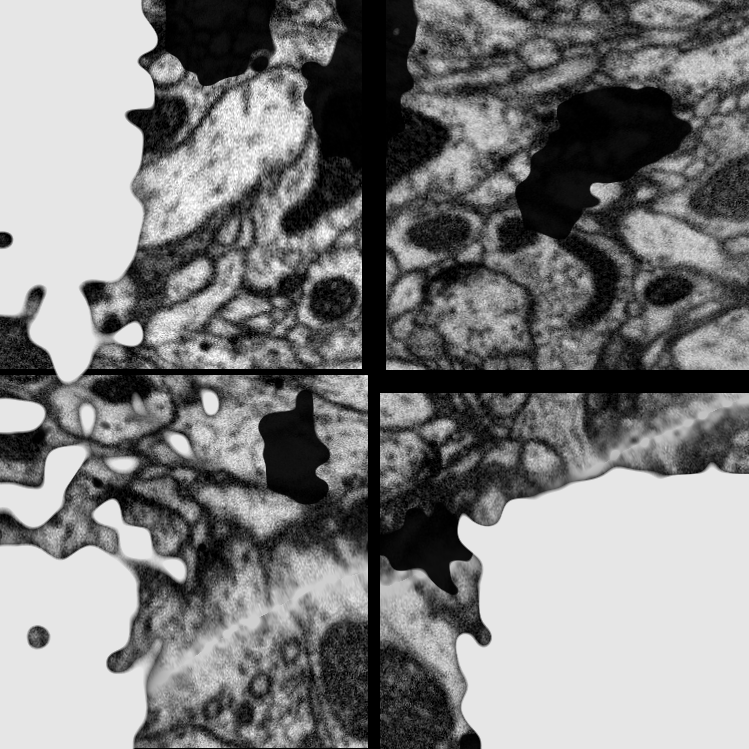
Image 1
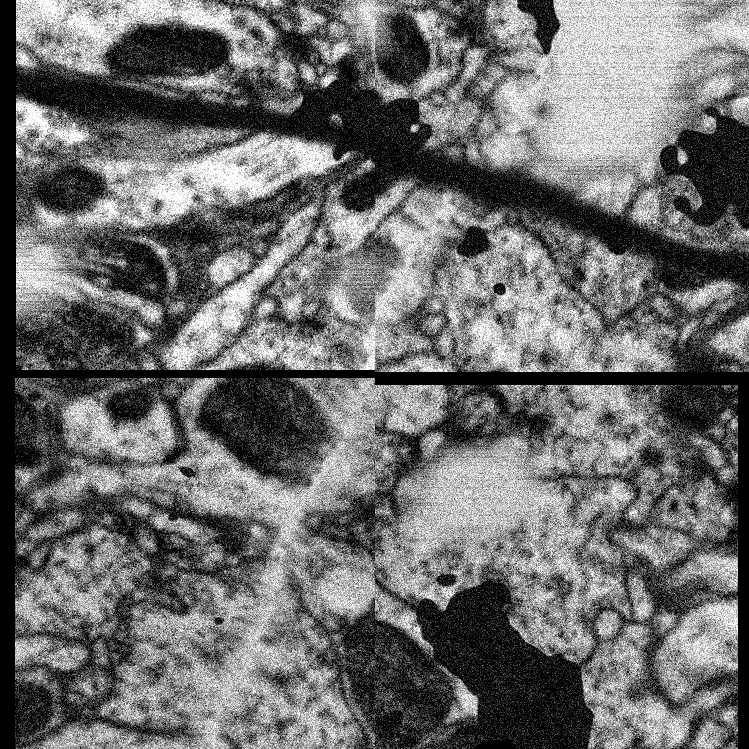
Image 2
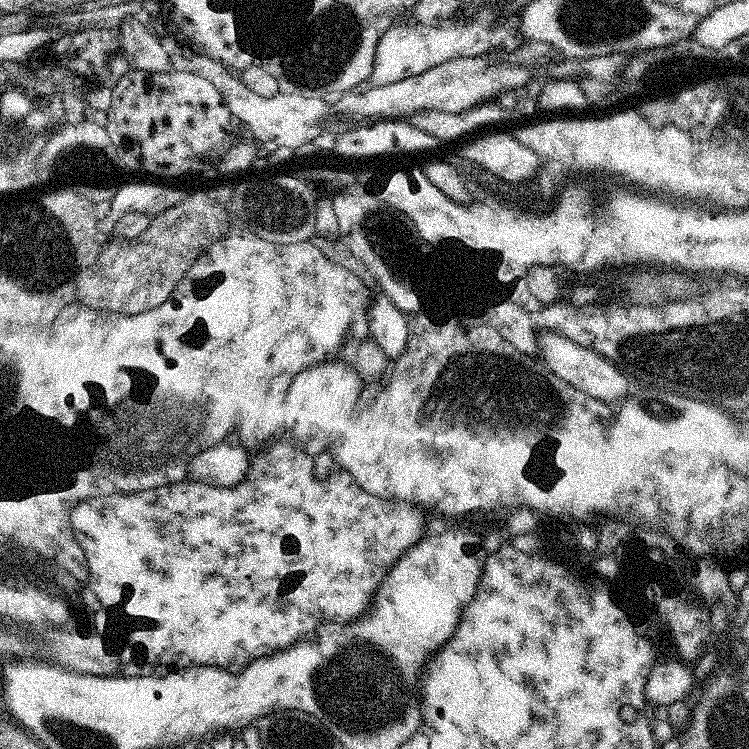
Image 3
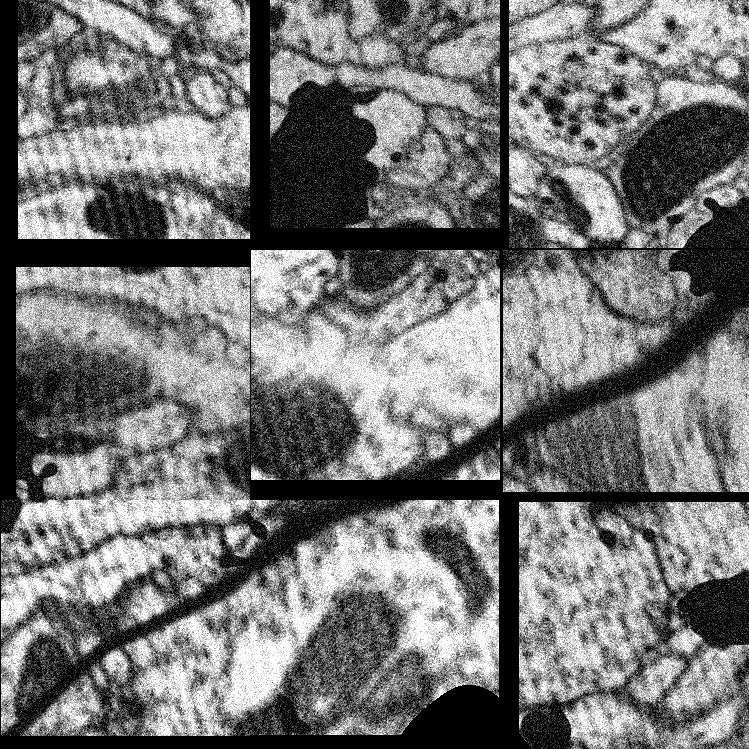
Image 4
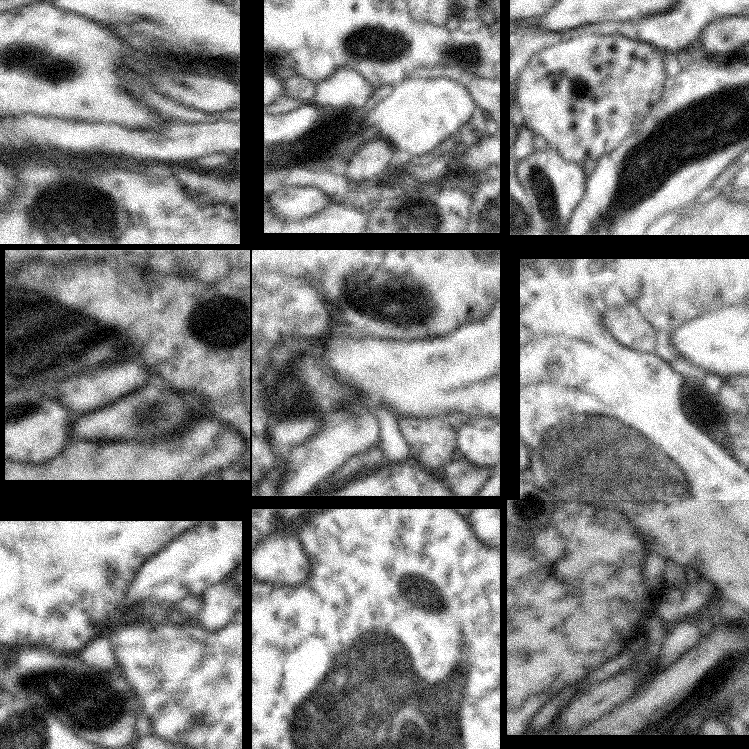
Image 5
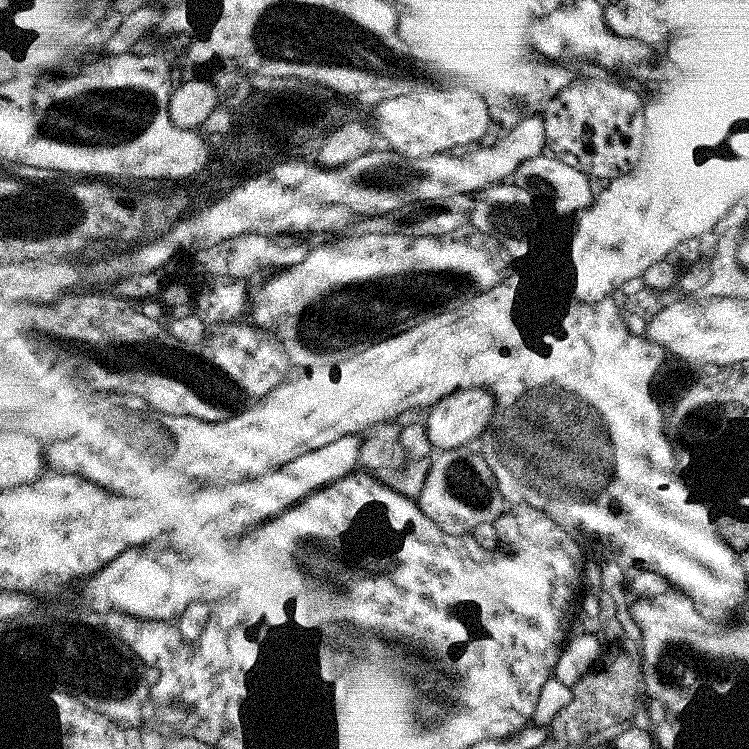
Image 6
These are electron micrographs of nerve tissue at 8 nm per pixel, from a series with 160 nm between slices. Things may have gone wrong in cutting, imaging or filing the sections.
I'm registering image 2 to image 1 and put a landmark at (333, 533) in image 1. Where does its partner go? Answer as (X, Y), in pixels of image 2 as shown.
(367, 546)

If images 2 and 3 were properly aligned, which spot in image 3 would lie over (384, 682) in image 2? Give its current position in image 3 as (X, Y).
(375, 681)

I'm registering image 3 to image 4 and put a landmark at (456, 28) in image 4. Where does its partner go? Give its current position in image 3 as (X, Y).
(251, 85)

